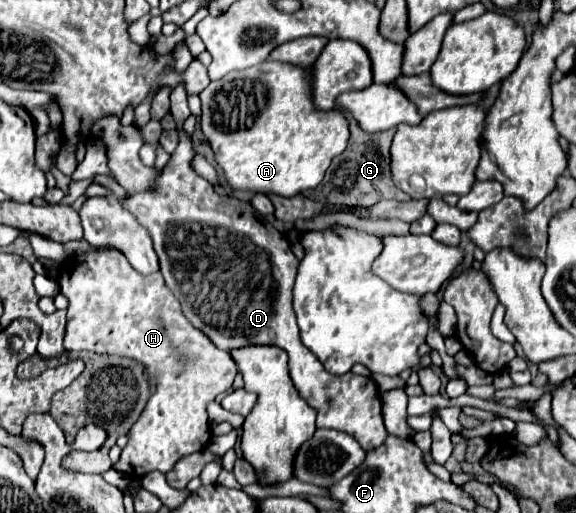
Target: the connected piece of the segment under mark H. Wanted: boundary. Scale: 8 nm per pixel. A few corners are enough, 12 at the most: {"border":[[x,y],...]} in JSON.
{"border":[[69,256],[65,350],[135,358],[151,398],[113,470],[167,474],[237,366],[161,272]]}

